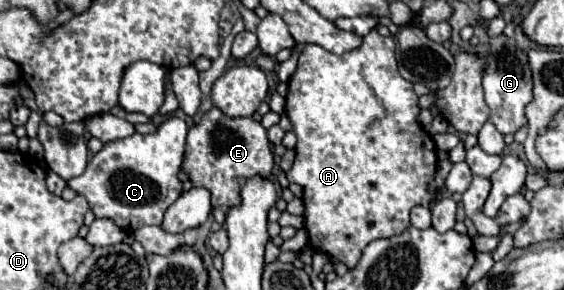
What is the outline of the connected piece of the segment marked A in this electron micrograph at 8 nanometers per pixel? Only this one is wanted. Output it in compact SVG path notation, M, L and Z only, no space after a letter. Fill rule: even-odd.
M373 29L363 37L359 49L343 55L325 51L319 45L307 45L299 55L297 71L289 79L285 101L285 113L297 135L297 157L287 171L287 179L305 189L309 247L353 269L371 241L401 235L411 225L409 211L417 205L429 207L439 195L429 191L437 175L437 145L417 121L421 111L419 97L413 91L413 83L399 75L393 37L381 37Z

